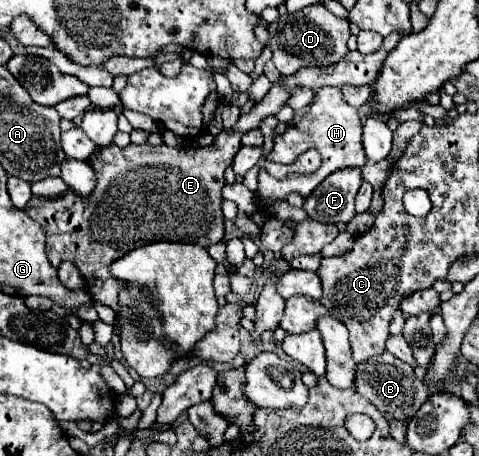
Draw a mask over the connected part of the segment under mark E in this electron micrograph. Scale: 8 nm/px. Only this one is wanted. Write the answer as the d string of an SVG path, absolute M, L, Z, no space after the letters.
M393 32L389 36L385 36L381 50L373 52L373 54L361 54L361 52L349 52L341 62L327 66L327 68L305 68L299 70L297 74L293 74L293 78L283 78L283 82L275 82L269 92L263 96L261 102L253 104L253 108L249 112L243 112L239 122L229 128L223 130L219 136L215 136L215 142L211 146L187 146L187 148L171 148L171 146L151 146L151 144L129 144L127 148L119 148L115 144L97 148L97 154L93 154L93 158L89 158L87 162L93 166L95 174L97 174L97 186L89 196L79 196L77 192L73 192L71 188L63 194L63 196L55 196L55 198L39 198L33 196L29 200L29 206L25 208L25 212L29 214L29 218L33 218L35 222L41 224L41 228L45 230L47 236L47 246L45 252L51 258L53 266L59 268L59 264L63 260L73 262L81 276L85 278L85 290L91 294L93 302L105 304L113 310L119 310L119 294L121 290L125 290L125 282L121 282L119 278L113 278L109 274L109 264L113 264L113 260L129 254L135 248L141 248L149 242L159 242L159 240L173 240L173 242L195 242L201 244L203 248L219 242L225 236L223 230L223 214L221 214L221 188L225 186L225 168L233 162L233 156L239 150L239 142L241 136L251 130L251 128L259 128L261 120L267 116L275 116L287 102L289 102L289 94L297 88L297 86L307 86L313 92L317 92L321 86L365 86L365 84L373 84L375 78L381 72L381 66L387 58L387 54L397 46L397 42L403 38L401 32Z

